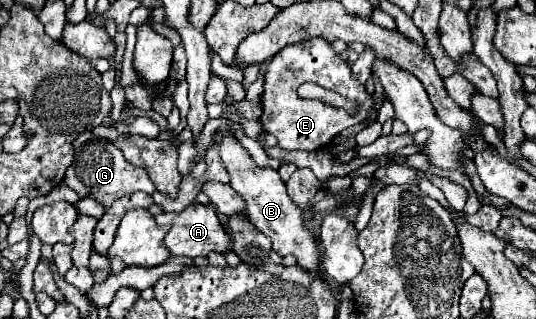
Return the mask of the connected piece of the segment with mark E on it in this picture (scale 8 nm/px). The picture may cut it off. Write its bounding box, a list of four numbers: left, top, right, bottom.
[261,39,375,151]

